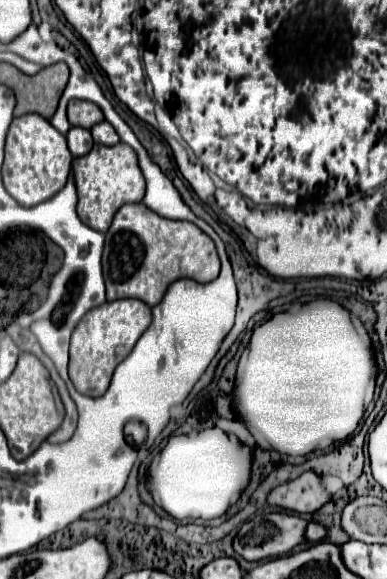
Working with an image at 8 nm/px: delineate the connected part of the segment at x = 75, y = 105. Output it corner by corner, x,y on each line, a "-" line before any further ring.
72,100
68,104
68,120
72,126
80,126
80,128
86,128
90,130
94,124
102,122
104,120
104,114
102,110
92,104
92,102
86,102
86,100

